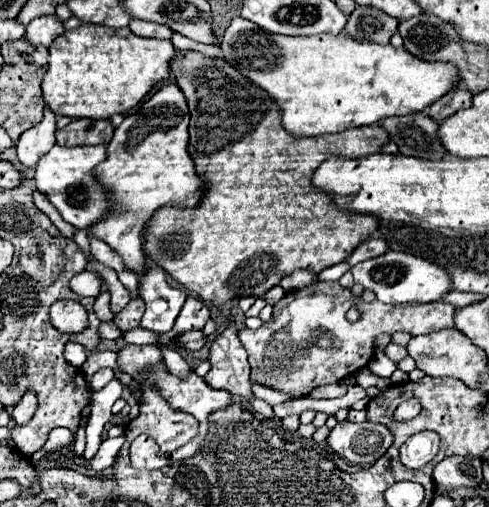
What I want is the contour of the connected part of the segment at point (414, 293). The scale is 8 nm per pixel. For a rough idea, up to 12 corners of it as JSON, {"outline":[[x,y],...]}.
{"outline":[[388,250],[352,268],[384,304],[450,292],[440,266]]}

